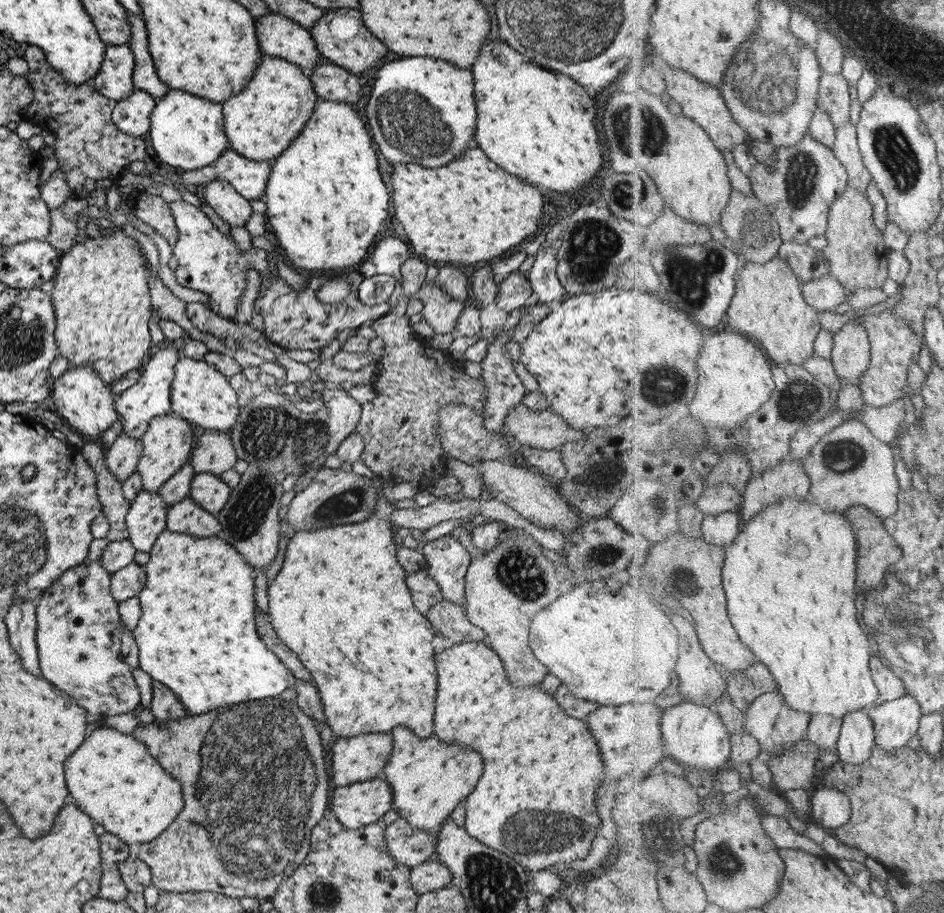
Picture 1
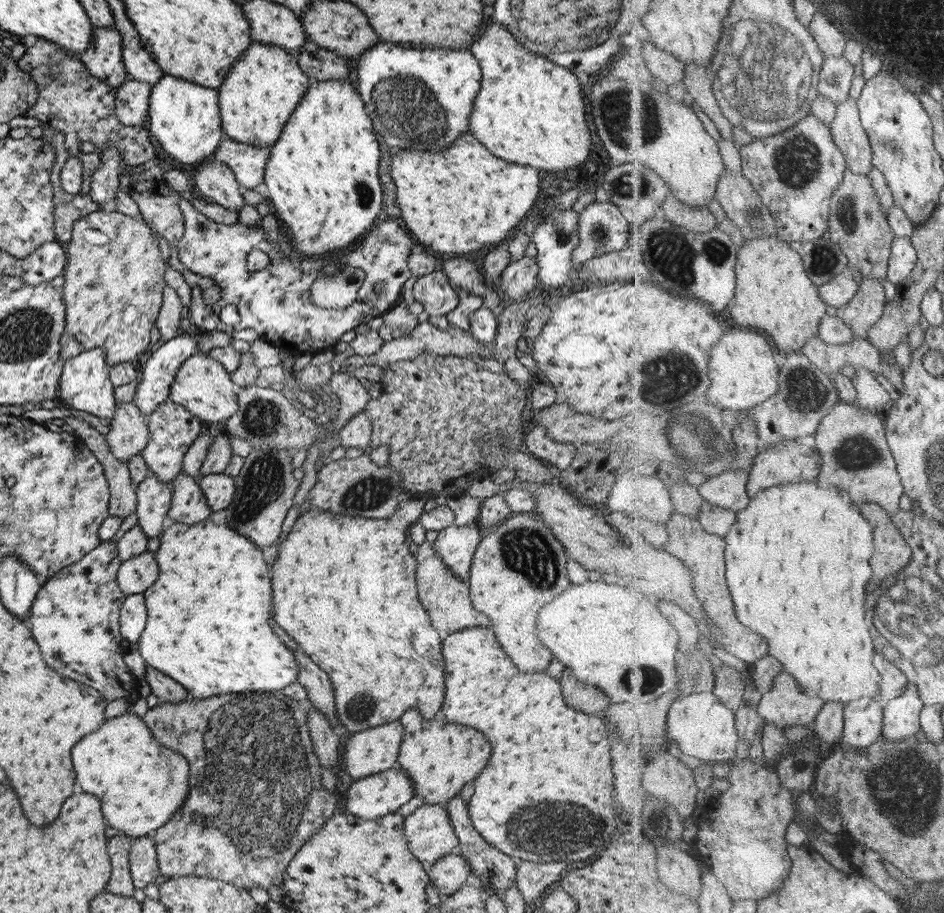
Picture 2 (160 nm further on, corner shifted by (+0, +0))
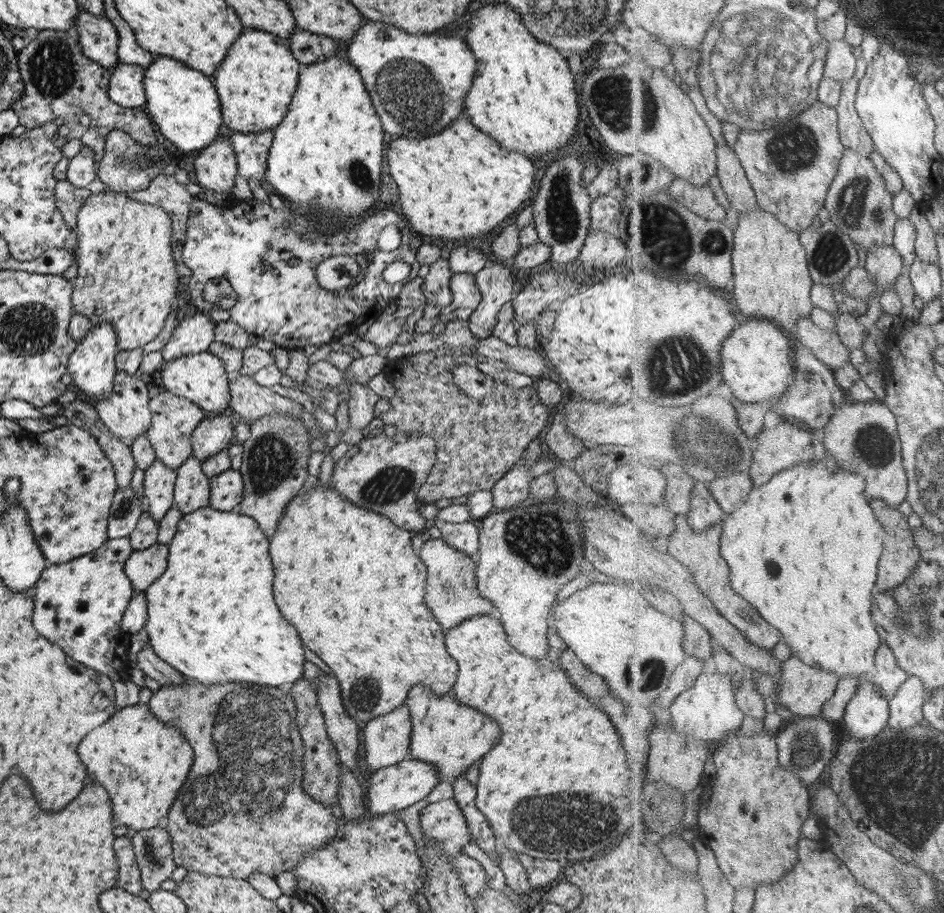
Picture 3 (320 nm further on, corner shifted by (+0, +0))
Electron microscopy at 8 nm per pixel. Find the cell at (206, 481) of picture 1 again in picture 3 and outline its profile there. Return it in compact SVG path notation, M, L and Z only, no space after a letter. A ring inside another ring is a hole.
M231 468L220 472L209 481L208 505L219 512L234 510L243 497L240 472Z

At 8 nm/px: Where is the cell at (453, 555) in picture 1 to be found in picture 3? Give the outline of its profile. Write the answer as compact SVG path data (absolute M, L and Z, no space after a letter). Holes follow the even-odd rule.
M432 520L430 525L440 530L440 537L458 551L467 553L470 557L475 556L478 550L478 531L470 520L461 523L443 522Z

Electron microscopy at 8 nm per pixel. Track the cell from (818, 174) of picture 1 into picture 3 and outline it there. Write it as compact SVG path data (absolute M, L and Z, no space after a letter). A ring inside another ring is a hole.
M819 101L801 116L782 125L779 130L763 129L763 132L749 132L741 129L733 146L742 167L752 184L758 204L767 212L772 212L784 225L801 234L817 219L817 214L826 206L826 200L838 174L846 145L842 143L839 128L838 109Z

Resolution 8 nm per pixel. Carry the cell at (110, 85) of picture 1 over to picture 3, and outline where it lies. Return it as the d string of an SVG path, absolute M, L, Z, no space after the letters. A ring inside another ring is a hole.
M79 9L79 12L76 14L74 25L76 33L78 34L80 52L83 53L83 56L86 56L89 60L111 71L118 62L116 55L117 34L112 24L103 16L93 16L87 11Z

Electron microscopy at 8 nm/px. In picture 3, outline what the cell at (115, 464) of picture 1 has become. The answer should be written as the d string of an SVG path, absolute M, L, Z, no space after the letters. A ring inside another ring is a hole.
M116 372L113 377L113 389L111 394L103 400L93 403L98 419L111 431L111 434L126 445L139 436L146 434L150 425L151 414L148 408L149 392L147 392L147 381L139 380L137 375L125 376L125 372Z

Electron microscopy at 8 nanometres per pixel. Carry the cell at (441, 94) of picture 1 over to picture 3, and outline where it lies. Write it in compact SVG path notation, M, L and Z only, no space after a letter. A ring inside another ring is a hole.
M365 22L347 43L345 54L348 61L361 75L373 108L384 132L393 137L421 138L442 131L457 115L463 112L464 96L475 74L476 60L467 44L455 36L445 34L407 34L389 24Z

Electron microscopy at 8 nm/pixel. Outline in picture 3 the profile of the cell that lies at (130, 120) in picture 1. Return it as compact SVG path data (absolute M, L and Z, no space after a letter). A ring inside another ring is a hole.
M119 63L110 71L107 96L121 108L137 108L146 101L142 85L144 68Z

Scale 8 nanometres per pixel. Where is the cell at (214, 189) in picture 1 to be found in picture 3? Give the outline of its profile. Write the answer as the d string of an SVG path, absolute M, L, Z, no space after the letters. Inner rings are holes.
M229 133L218 134L193 160L195 179L199 187L229 196L237 170Z

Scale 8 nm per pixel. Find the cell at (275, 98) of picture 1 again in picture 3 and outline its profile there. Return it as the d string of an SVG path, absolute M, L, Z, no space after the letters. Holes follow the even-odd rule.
M243 26L241 34L227 50L227 56L211 76L220 104L224 131L254 133L273 130L290 103L299 67L300 64L294 59L284 40Z

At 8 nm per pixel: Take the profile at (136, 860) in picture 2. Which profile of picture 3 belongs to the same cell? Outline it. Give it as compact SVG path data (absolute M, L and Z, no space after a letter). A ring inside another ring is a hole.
M163 825L135 831L130 843L139 870L141 889L149 893L160 889L159 885L175 870L168 832Z

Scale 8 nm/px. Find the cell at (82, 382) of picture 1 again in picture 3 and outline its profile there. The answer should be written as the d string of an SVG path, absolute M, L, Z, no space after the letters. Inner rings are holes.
M99 323L83 335L69 355L66 373L73 382L69 389L73 390L79 398L93 404L97 400L107 398L113 387L113 377L116 374L115 355L117 353L117 335L111 323Z

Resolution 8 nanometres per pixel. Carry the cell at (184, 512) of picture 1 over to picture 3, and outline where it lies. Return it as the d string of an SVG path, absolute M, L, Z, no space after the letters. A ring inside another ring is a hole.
M189 455L175 471L172 506L181 512L181 516L207 506L210 479L203 474L200 460Z

